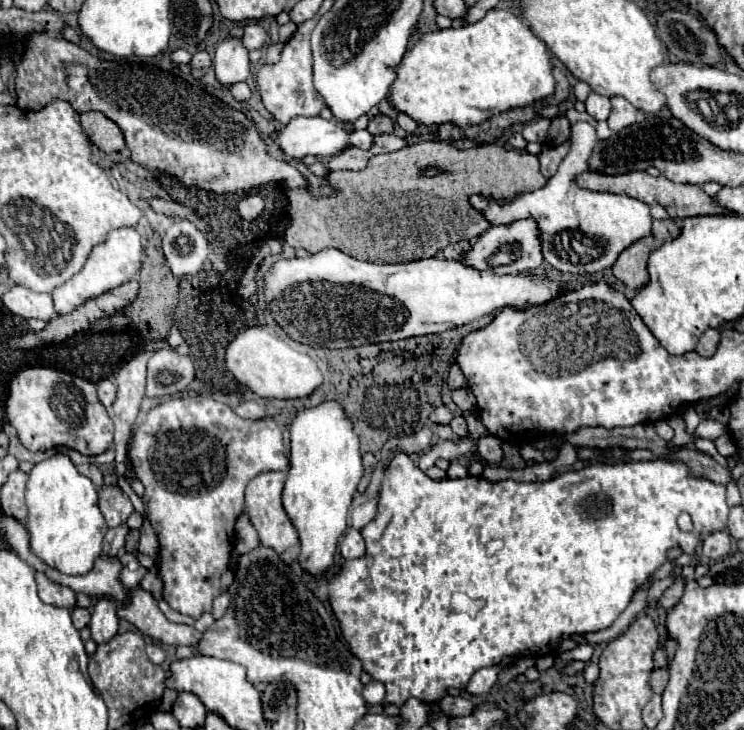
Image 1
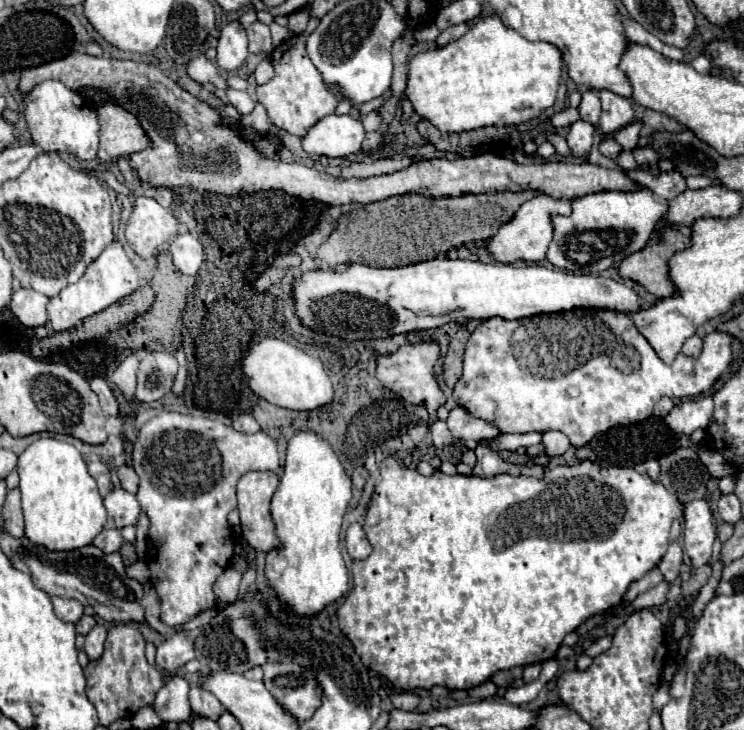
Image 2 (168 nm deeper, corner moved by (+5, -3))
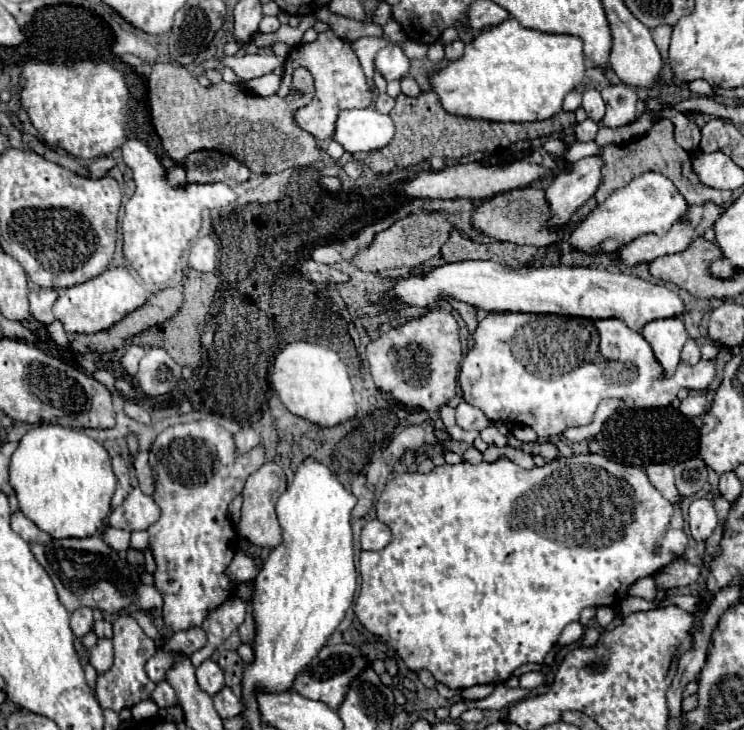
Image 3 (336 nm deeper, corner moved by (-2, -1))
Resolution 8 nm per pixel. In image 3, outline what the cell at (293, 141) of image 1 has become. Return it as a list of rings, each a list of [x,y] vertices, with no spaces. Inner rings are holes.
[[[353,108],[339,114],[333,140],[355,154],[361,150],[379,150],[387,146],[393,136],[395,124],[389,114],[381,114],[375,108]]]

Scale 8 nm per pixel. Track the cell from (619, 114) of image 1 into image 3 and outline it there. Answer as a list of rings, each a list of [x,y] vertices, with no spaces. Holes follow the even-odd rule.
[[[619,84],[619,86],[607,86],[601,90],[603,100],[607,104],[607,114],[603,118],[603,124],[609,128],[619,128],[635,120],[635,104],[637,94],[631,86]]]

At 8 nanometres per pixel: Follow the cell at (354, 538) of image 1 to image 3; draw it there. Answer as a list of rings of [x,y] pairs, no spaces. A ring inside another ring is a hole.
[[[371,520],[363,526],[361,532],[361,548],[363,550],[383,550],[393,540],[393,534],[387,524],[381,520]]]

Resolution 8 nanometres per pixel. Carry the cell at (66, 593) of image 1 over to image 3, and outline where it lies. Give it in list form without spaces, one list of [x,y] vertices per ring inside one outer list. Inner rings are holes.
[[[81,608],[71,616],[71,630],[75,636],[85,636],[93,628],[93,610]]]

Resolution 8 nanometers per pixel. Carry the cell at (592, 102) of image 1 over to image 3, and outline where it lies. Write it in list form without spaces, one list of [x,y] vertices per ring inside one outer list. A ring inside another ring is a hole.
[[[585,90],[583,92],[583,110],[595,122],[601,122],[605,116],[605,102],[599,90]]]

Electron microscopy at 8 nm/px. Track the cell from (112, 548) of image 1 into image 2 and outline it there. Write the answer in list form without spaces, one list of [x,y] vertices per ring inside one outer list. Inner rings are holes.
[[[102,530],[100,536],[96,536],[96,540],[92,542],[96,548],[100,548],[102,552],[116,552],[122,546],[122,534],[120,530]]]

